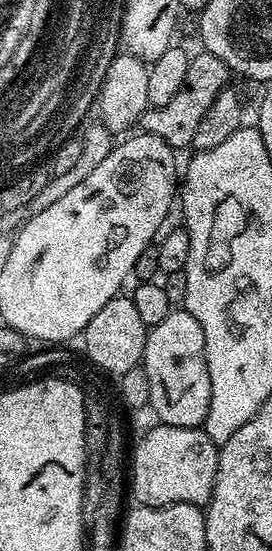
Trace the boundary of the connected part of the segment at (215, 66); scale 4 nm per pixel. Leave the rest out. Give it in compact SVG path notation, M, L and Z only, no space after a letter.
M202 50L200 54L194 54L190 58L187 75L175 97L165 107L150 106L139 120L140 130L144 134L165 139L167 145L174 149L185 146L188 148L192 144L199 121L203 121L207 109L211 109L215 97L219 97L219 93L230 86L231 72L227 64L219 61L219 57L215 57L210 51Z

